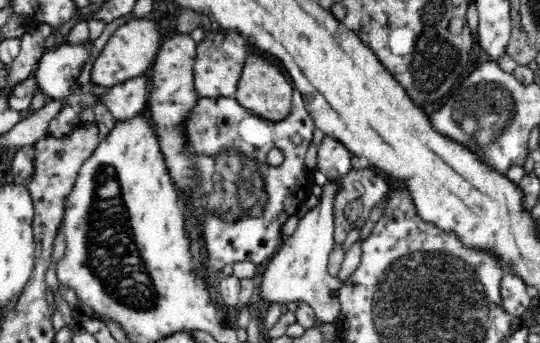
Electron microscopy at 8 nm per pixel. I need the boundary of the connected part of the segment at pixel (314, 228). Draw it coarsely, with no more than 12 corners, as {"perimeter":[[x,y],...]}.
{"perimeter":[[327,180],[316,207],[262,266],[260,295],[304,301],[317,321],[340,313],[342,281],[328,273],[335,247]]}

